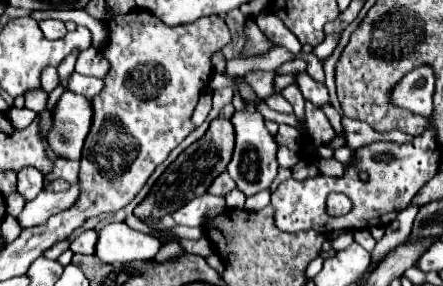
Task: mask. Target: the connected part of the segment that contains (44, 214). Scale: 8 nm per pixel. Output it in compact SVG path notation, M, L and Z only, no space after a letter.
M78 184L70 186L66 192L48 192L42 190L34 200L26 202L24 210L18 214L18 224L22 230L44 224L50 216L66 210L66 206L74 204L74 198L78 198Z

